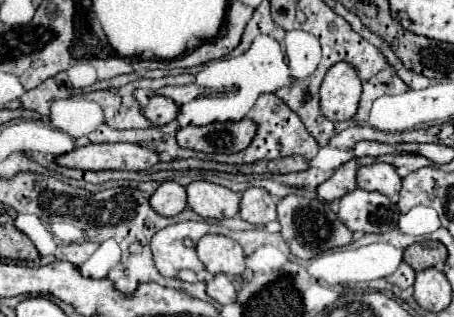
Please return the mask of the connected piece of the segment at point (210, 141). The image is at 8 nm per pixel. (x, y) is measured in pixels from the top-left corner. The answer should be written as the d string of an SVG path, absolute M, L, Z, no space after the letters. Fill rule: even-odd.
M243 118L239 122L213 122L207 126L185 126L177 132L181 148L199 152L241 152L257 134L257 122Z

